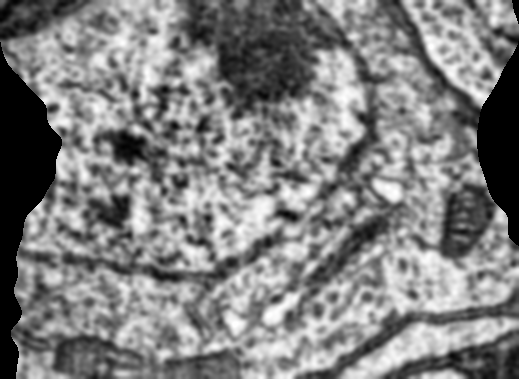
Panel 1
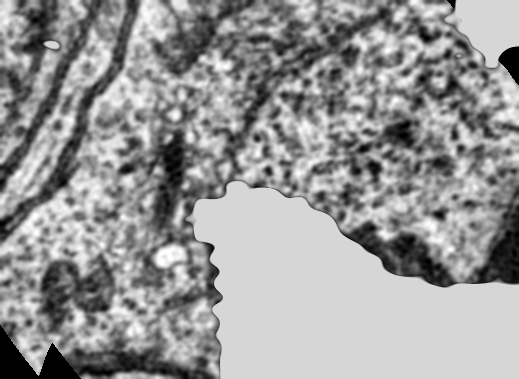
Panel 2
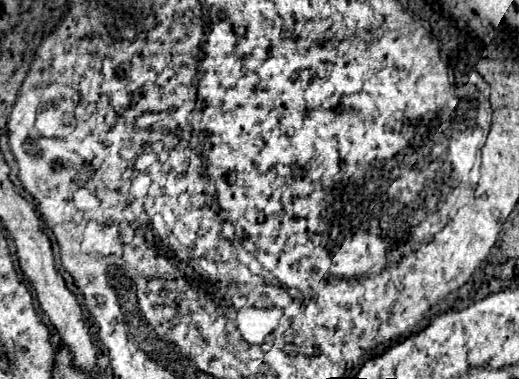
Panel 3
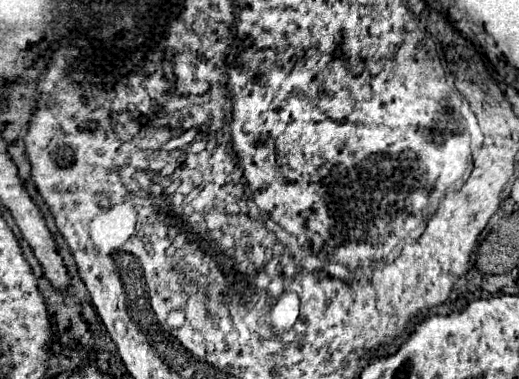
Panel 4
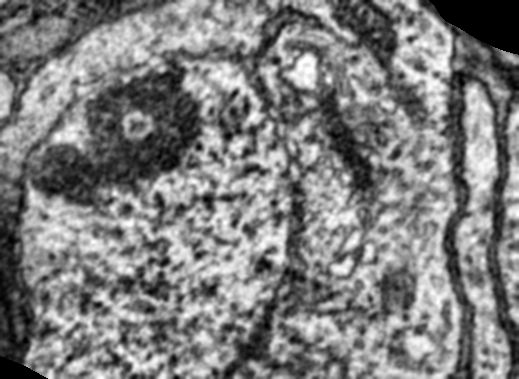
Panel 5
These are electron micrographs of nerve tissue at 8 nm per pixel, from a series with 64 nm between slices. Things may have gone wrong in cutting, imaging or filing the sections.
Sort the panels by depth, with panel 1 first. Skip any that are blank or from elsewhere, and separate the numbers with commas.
1, 2, 5, 3, 4

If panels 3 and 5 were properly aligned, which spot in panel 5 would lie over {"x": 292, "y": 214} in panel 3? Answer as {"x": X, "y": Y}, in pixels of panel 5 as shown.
{"x": 222, "y": 161}

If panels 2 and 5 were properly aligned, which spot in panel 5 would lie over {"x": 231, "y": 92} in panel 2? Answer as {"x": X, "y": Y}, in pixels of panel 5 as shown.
{"x": 329, "y": 239}

